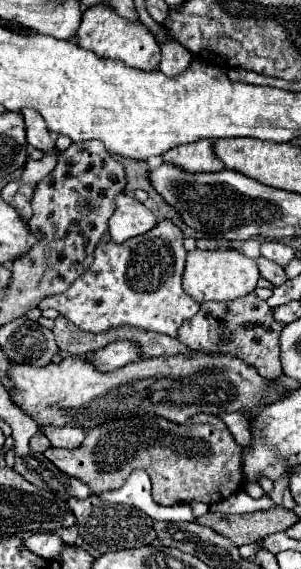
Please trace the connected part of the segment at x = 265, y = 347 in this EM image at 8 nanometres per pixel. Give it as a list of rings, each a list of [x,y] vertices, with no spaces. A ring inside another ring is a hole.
[[[251,292],[231,302],[203,302],[199,312],[181,326],[179,340],[183,340],[183,344],[191,346],[195,352],[231,354],[233,358],[253,366],[263,378],[277,380],[283,374],[279,360],[281,330],[283,324],[275,322],[273,308],[269,308],[267,302],[259,300],[255,292]]]

